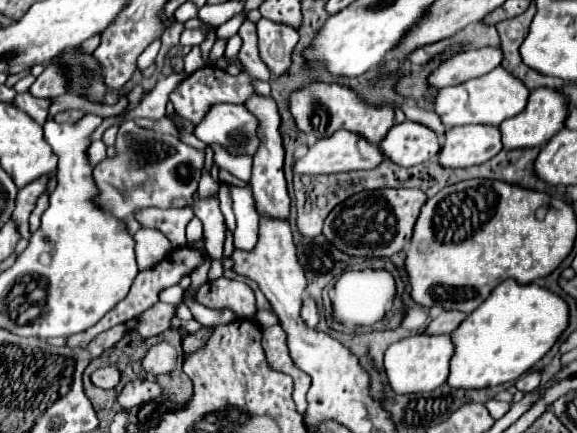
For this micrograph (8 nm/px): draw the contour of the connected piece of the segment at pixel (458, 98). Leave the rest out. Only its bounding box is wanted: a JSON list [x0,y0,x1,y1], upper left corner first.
[435,66,531,128]

